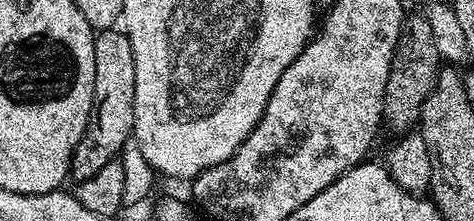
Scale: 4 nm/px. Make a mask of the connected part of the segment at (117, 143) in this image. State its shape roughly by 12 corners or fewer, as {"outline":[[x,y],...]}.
{"outline":[[94,37],[94,100],[71,177],[121,157],[134,128],[134,48]]}

